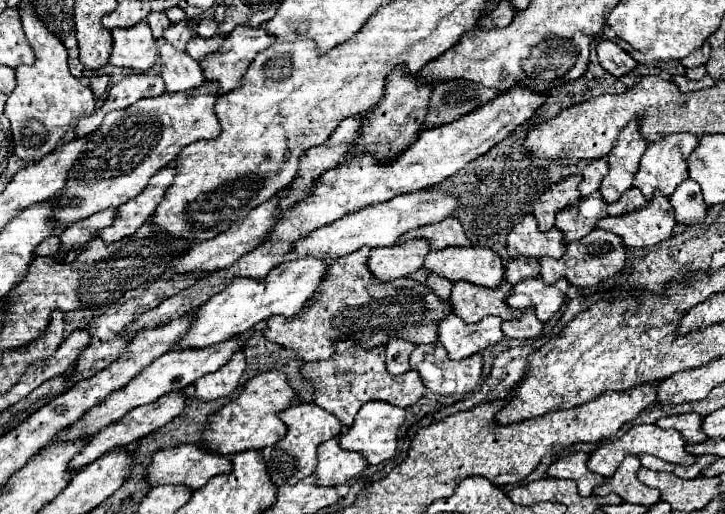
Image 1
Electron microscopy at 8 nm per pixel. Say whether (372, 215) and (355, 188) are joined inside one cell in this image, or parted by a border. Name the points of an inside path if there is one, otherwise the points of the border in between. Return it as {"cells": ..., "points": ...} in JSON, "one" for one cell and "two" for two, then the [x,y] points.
{"cells":"two","points":[[331,224],[348,213],[358,212],[358,209],[371,206],[371,204],[387,202],[387,200],[391,200],[395,196],[406,194]]}

